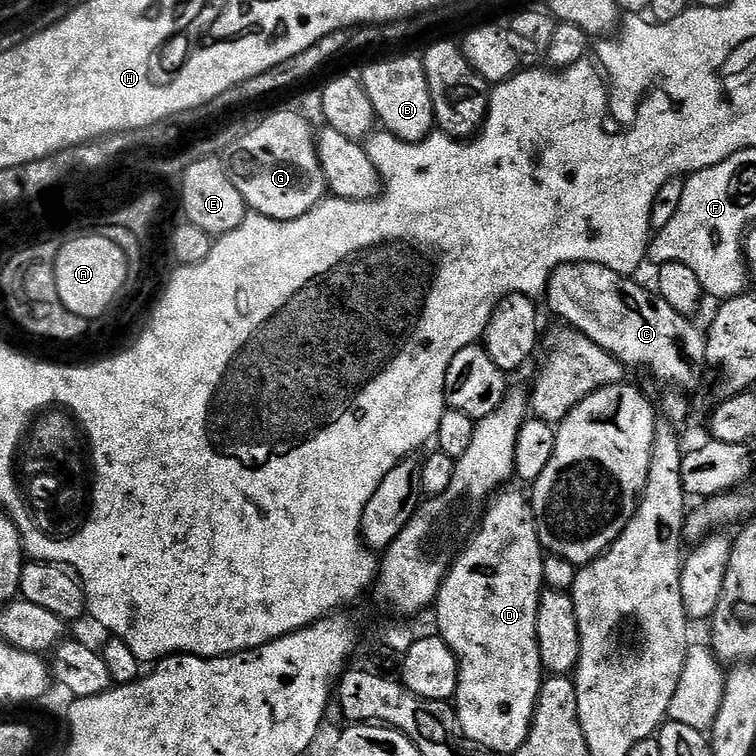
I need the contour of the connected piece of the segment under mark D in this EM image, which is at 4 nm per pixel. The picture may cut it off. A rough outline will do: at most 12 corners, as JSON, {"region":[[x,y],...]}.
{"region":[[503,492],[436,594],[461,732],[514,754],[542,683],[529,497]]}

